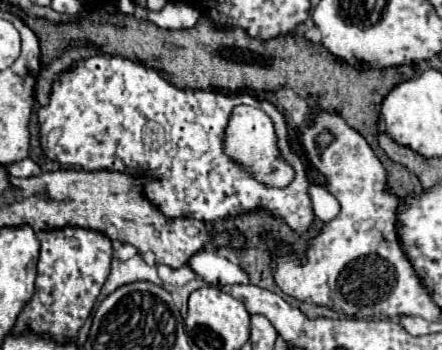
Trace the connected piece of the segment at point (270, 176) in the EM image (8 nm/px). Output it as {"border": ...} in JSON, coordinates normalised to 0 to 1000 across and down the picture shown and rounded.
{"border":[[[541,300],[541,306],[527,311],[523,340],[518,340],[518,363],[514,363],[514,380],[509,380],[509,437],[518,449],[527,449],[532,460],[550,466],[577,500],[577,511],[600,523],[600,529],[645,534],[667,506],[663,483],[631,443],[622,369],[618,369],[613,340],[595,317],[586,317],[577,306]]]}

